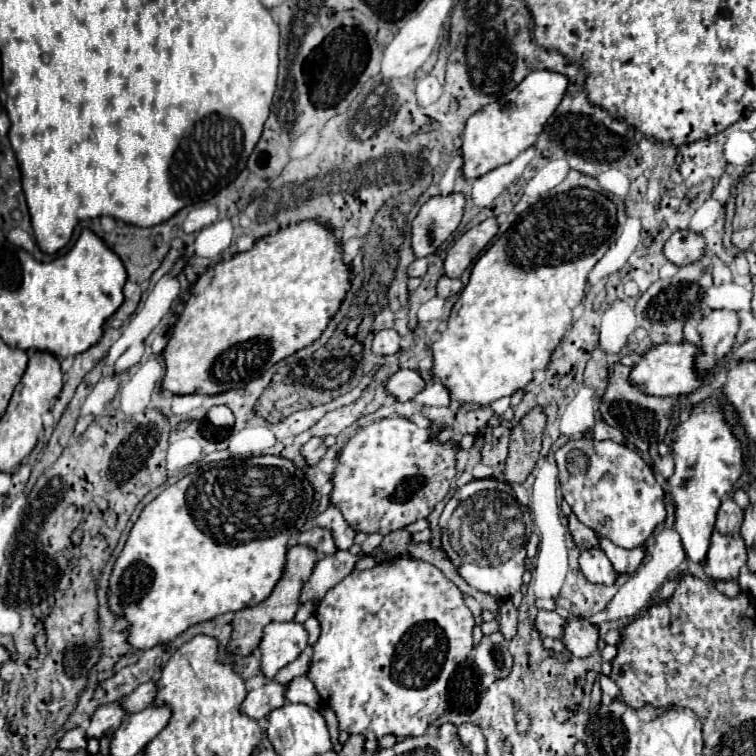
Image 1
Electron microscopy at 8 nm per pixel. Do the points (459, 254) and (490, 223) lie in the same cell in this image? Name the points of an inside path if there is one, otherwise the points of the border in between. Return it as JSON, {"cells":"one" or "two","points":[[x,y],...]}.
{"cells":"one","points":[[483,240]]}

